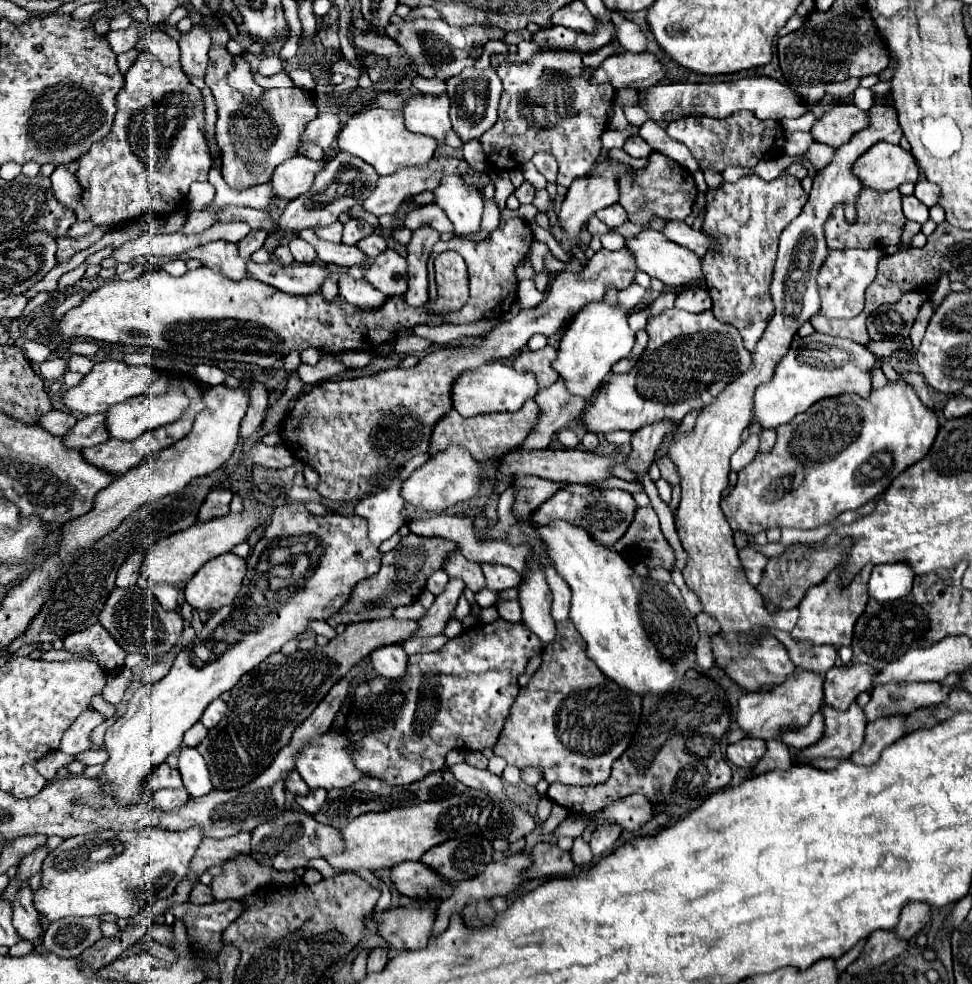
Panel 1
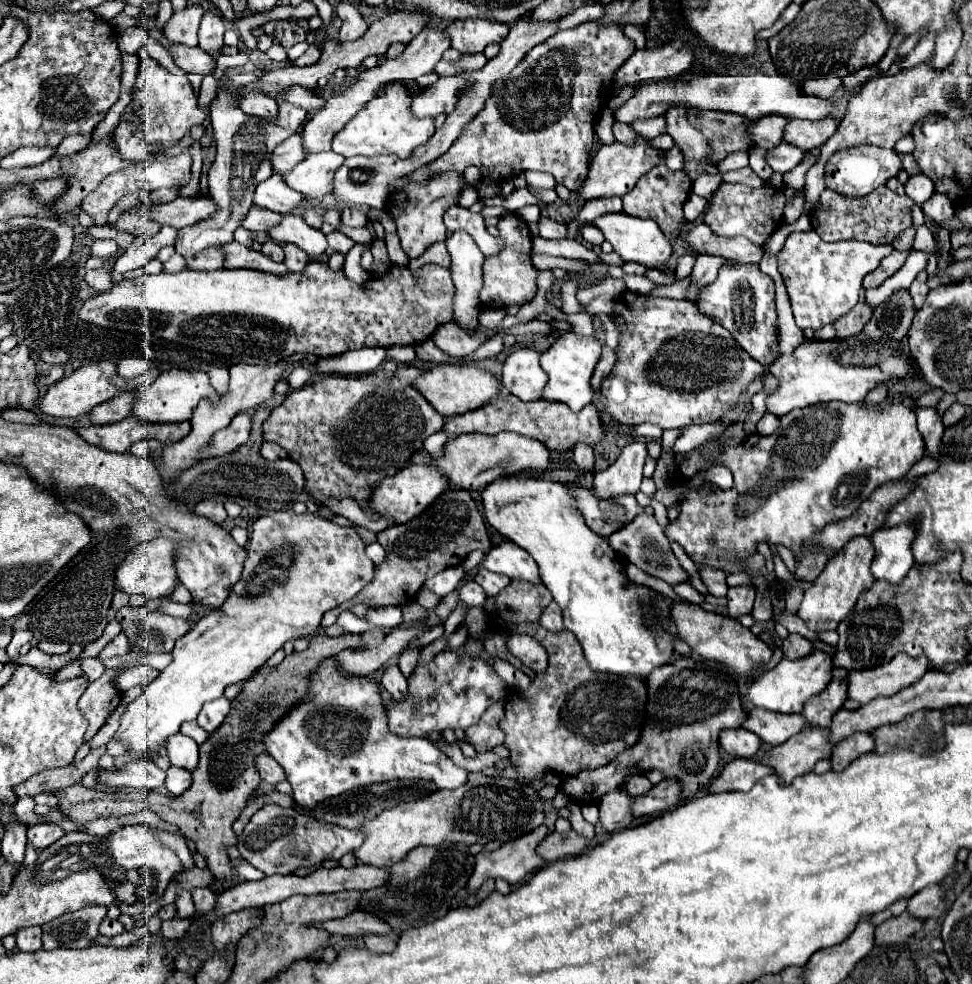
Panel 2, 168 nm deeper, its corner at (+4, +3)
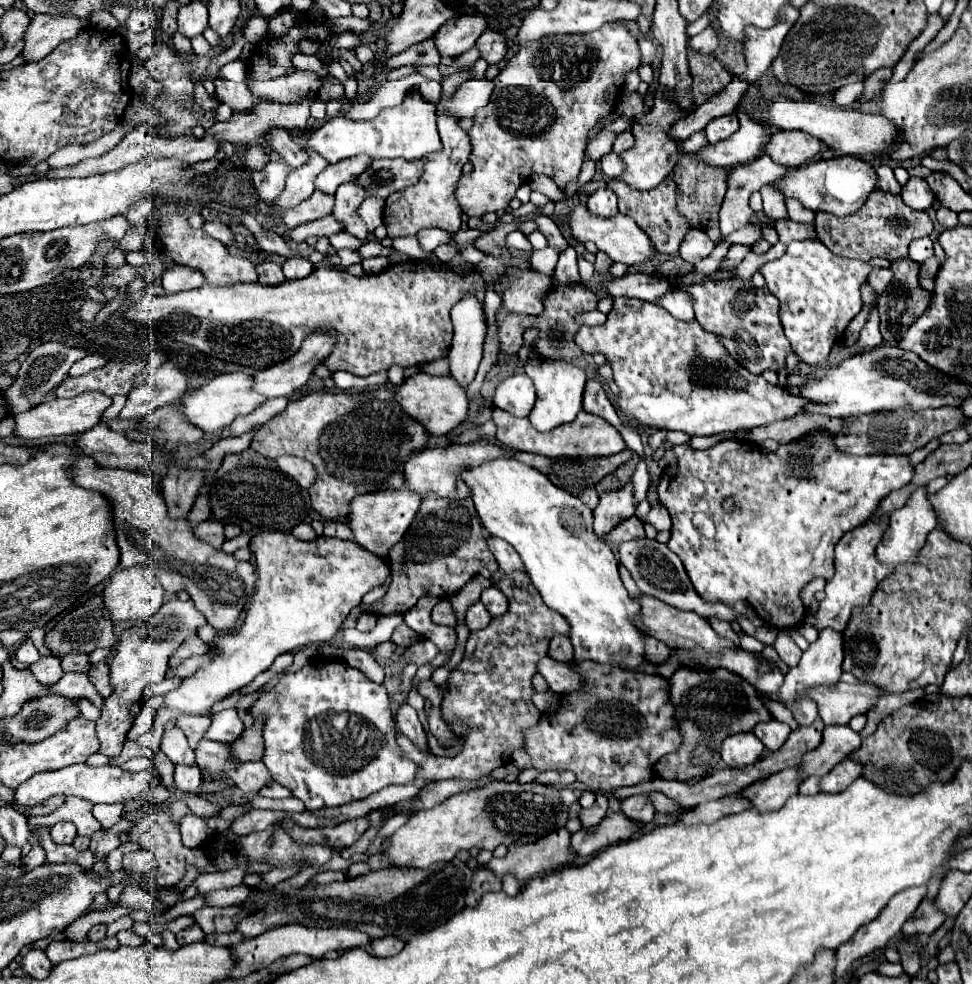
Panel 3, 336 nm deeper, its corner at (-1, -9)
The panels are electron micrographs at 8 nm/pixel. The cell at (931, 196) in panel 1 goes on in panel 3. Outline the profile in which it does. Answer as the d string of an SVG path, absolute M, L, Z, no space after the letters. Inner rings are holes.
M911 178L901 192L901 198L913 210L929 210L935 202L935 194L923 178Z

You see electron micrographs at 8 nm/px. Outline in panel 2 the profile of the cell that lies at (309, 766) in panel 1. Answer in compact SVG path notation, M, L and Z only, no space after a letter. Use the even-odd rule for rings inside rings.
M336 658L324 660L308 680L308 700L296 704L266 736L264 736L264 748L266 754L272 756L286 774L286 780L292 784L292 798L296 804L314 808L316 804L324 802L326 798L340 796L348 790L378 784L378 782L390 782L390 780L430 780L438 788L460 788L466 782L468 772L458 768L448 756L444 756L434 744L430 744L426 738L402 738L388 730L388 718L380 696L380 684L376 680L368 680L364 676L350 676L344 674Z

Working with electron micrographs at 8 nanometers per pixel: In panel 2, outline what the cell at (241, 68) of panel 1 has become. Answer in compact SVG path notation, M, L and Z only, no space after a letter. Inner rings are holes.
M252 92L252 96L248 96L248 98L244 98L240 102L240 108L246 114L256 116L256 118L266 120L266 122L272 122L272 120L276 122L276 118L278 118L278 104L276 104L276 100L268 98L262 92Z

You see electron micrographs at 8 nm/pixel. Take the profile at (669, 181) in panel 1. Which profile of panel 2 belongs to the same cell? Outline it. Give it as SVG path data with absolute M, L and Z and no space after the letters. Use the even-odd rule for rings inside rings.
M662 158L662 162L656 168L652 168L650 172L646 172L638 180L638 184L632 188L632 192L622 196L624 212L628 216L636 216L636 218L652 218L654 222L658 222L660 230L666 232L668 240L672 242L672 240L676 240L680 236L680 230L686 224L686 216L682 212L682 206L684 206L684 202L686 202L686 198L690 194L690 188L692 188L692 184L684 176L684 172L682 170L670 172L664 166L664 158Z

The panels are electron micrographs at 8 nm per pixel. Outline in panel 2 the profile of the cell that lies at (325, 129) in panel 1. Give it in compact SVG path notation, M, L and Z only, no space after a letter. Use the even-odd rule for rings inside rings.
M292 134L272 152L272 172L274 174L290 172L302 158L304 158L304 148L300 134Z

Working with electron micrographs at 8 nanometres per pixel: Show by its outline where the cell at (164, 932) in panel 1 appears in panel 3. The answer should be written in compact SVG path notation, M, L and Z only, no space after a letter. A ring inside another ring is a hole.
M193 924L193 926L189 926L189 928L185 928L185 930L181 930L181 932L177 932L175 934L177 936L177 942L181 944L181 946L185 946L185 944L193 944L193 942L201 942L203 940L203 930L197 926L197 924Z

